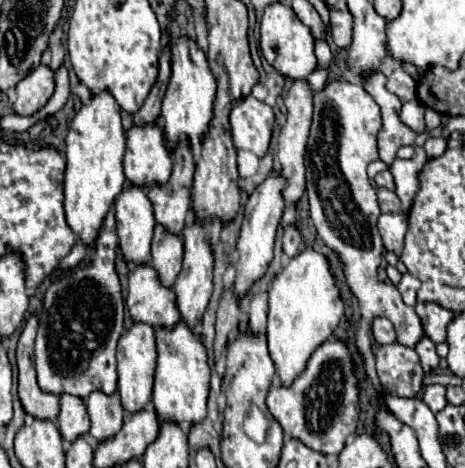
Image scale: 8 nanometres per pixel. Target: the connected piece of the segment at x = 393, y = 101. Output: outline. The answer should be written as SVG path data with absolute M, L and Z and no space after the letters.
M372 73L362 83L364 83L364 89L374 97L374 101L382 109L382 129L378 133L378 153L380 153L380 159L386 165L390 165L396 159L396 151L402 145L414 145L416 133L410 131L400 121L402 101L384 87L386 85L384 73Z

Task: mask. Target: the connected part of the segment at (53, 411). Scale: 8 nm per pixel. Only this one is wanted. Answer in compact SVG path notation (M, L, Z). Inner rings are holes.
M32 313L24 325L24 331L18 339L16 361L18 361L18 395L26 413L56 421L58 417L58 397L54 393L44 393L36 381L34 369L34 339L36 339L38 319Z

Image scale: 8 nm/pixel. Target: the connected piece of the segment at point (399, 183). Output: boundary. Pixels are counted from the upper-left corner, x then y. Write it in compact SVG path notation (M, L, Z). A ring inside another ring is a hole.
M414 147L414 157L412 159L396 159L390 165L390 173L394 175L396 183L396 195L402 201L402 213L406 215L414 203L414 197L420 189L420 171L424 163L428 161L426 151L422 147Z

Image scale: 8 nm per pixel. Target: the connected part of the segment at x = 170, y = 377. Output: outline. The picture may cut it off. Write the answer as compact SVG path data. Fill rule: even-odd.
M180 319L172 329L156 329L156 347L158 365L154 375L152 403L158 417L174 423L202 421L206 417L206 399L210 391L208 353L202 337L196 337L194 331Z

